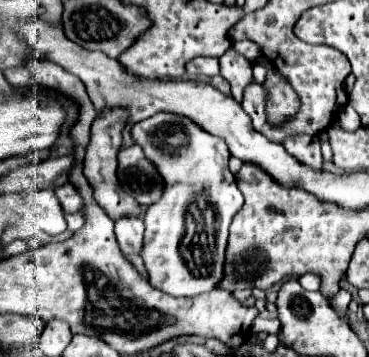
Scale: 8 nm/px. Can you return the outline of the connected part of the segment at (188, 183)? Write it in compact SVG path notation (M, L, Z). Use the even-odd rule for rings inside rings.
M156 114L136 122L132 138L158 166L162 178L166 178L166 194L162 194L162 198L144 214L146 232L140 256L152 286L172 296L196 296L214 290L216 282L222 280L228 226L244 202L236 178L228 170L230 152L226 142L198 130L194 122L178 118L176 114ZM176 124L180 124L180 130L188 140L178 146L176 152L170 152L158 146L154 136L160 134L162 128L174 128Z

